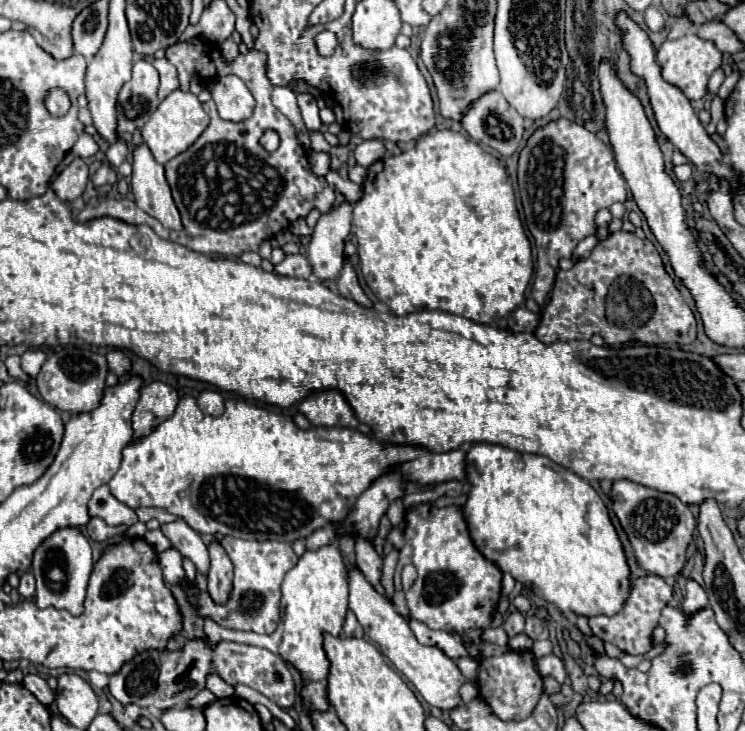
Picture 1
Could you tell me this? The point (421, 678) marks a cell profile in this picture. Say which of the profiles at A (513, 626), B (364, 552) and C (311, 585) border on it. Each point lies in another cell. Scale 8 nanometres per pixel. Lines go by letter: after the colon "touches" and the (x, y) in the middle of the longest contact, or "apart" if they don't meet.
A: apart
B: touches (369, 581)
C: touches (347, 588)

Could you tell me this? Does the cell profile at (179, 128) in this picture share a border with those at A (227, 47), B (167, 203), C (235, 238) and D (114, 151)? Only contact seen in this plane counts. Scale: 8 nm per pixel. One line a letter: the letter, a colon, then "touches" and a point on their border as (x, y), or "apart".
A: apart
B: touches (153, 155)
C: touches (189, 145)
D: apart

